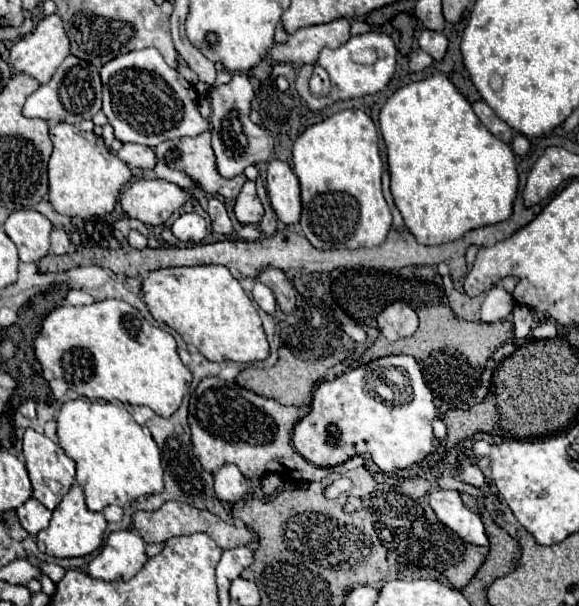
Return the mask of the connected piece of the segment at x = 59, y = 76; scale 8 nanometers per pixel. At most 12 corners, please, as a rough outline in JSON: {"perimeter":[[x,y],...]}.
{"perimeter":[[67,56],[23,116],[79,124],[101,110],[99,70]]}

